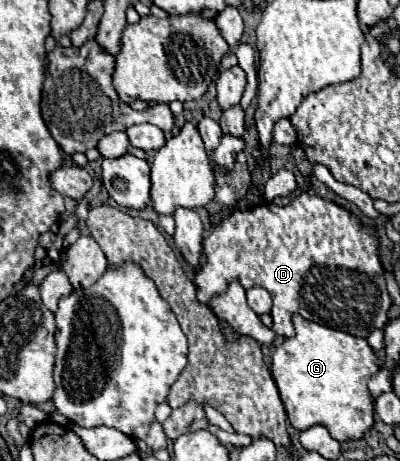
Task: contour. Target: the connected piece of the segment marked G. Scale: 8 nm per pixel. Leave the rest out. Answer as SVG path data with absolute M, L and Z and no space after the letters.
M294 314L292 322L296 328L296 336L276 346L276 352L272 356L272 376L278 386L290 424L300 432L308 430L310 426L322 424L328 428L330 436L338 442L362 438L374 424L374 406L366 388L372 372L378 370L378 360L374 356L374 350L368 346L364 338L356 338L346 332L332 330L328 326L320 326L316 322L302 318L300 314Z

